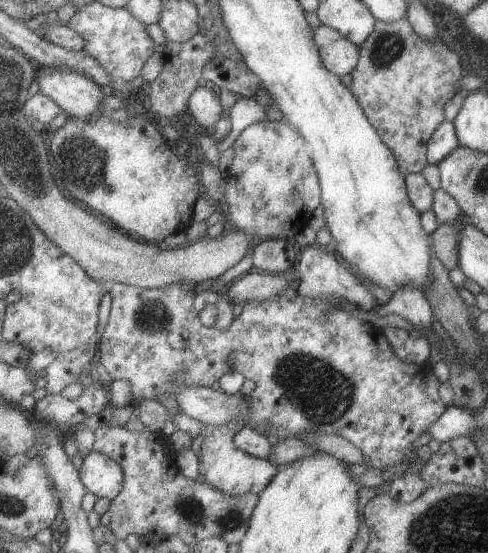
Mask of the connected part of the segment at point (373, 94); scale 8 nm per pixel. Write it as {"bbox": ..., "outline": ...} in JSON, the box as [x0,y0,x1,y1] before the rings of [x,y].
{"bbox":[349,18,461,177],"outline":[[[406,18],[392,22],[375,20],[373,31],[360,45],[359,59],[349,73],[352,79],[349,91],[381,141],[391,150],[403,177],[419,173],[426,166],[427,142],[433,130],[444,120],[443,105],[459,91],[461,70],[459,58],[449,46],[441,39],[432,42],[421,39]]]}

